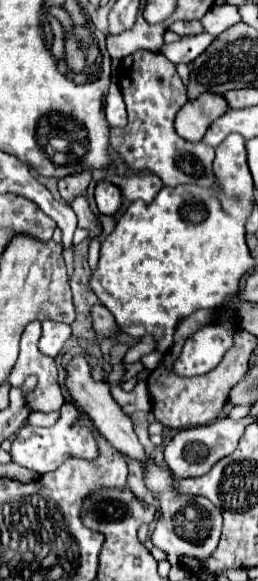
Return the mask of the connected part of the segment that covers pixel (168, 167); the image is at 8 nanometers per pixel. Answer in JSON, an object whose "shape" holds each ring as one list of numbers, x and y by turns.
{"shape":[[137,50,127,74,120,78,121,94,125,100,129,122,123,128,109,128,109,146,121,156,127,168,137,172,149,170,157,174,165,186,179,186,201,180,201,186,215,186,211,162,215,150,205,142,187,142,175,128,173,120,177,110,189,102,187,90,177,76,175,64,159,52]]}

